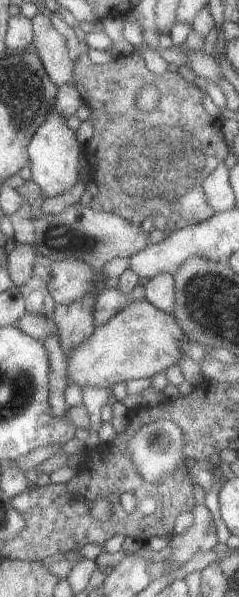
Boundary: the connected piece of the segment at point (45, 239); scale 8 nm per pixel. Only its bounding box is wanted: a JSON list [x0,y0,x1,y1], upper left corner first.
[31,203,147,271]

